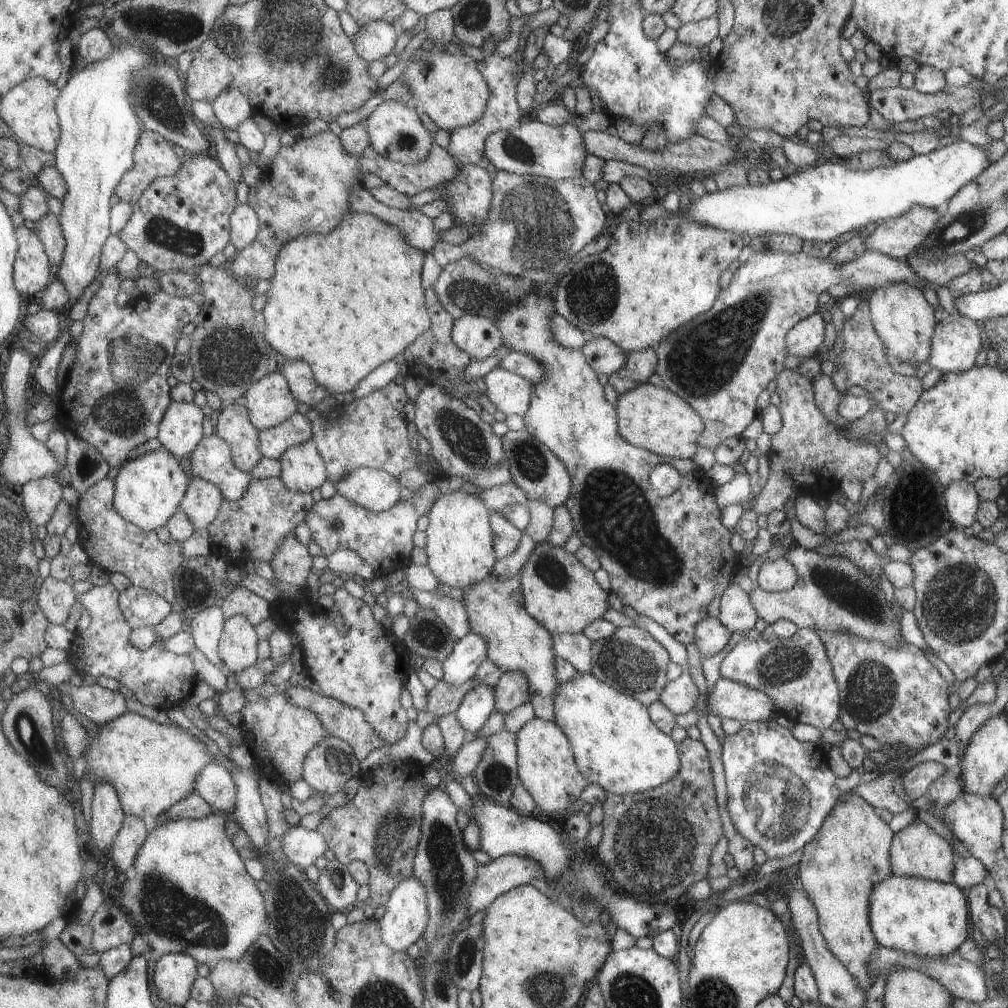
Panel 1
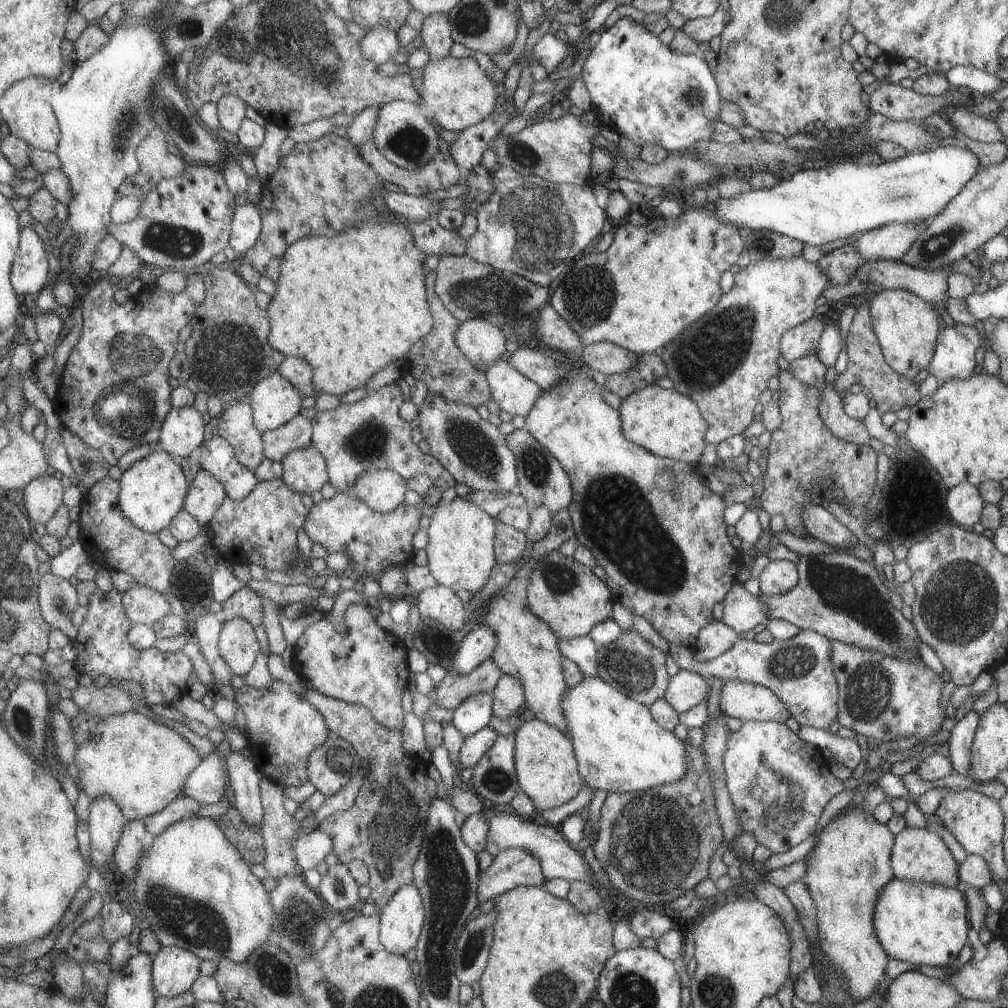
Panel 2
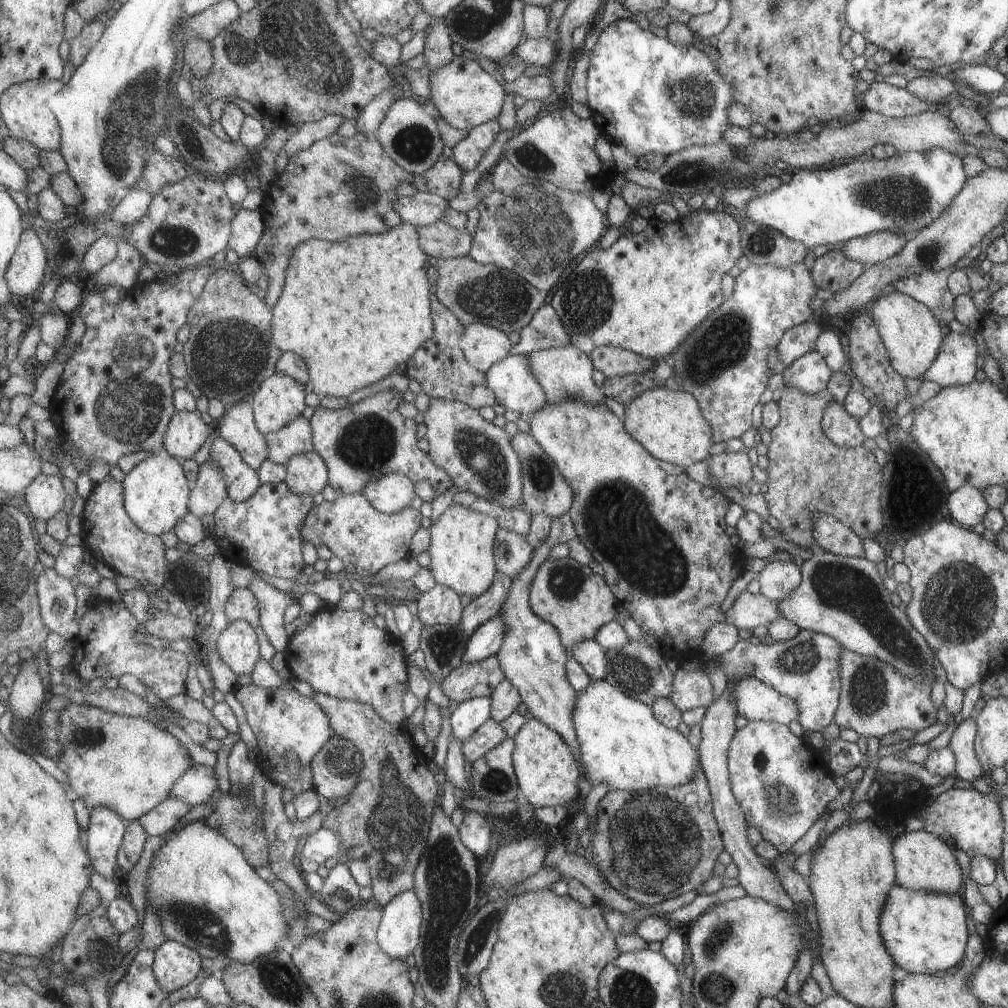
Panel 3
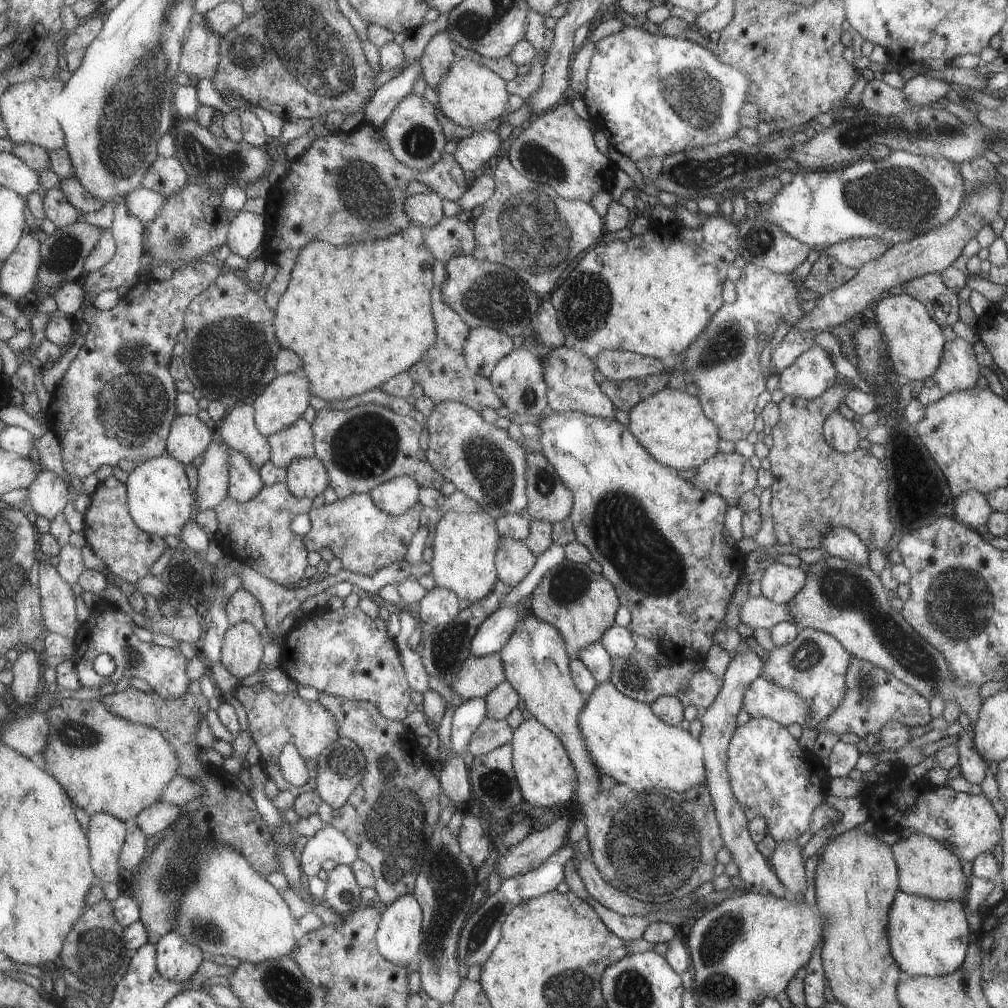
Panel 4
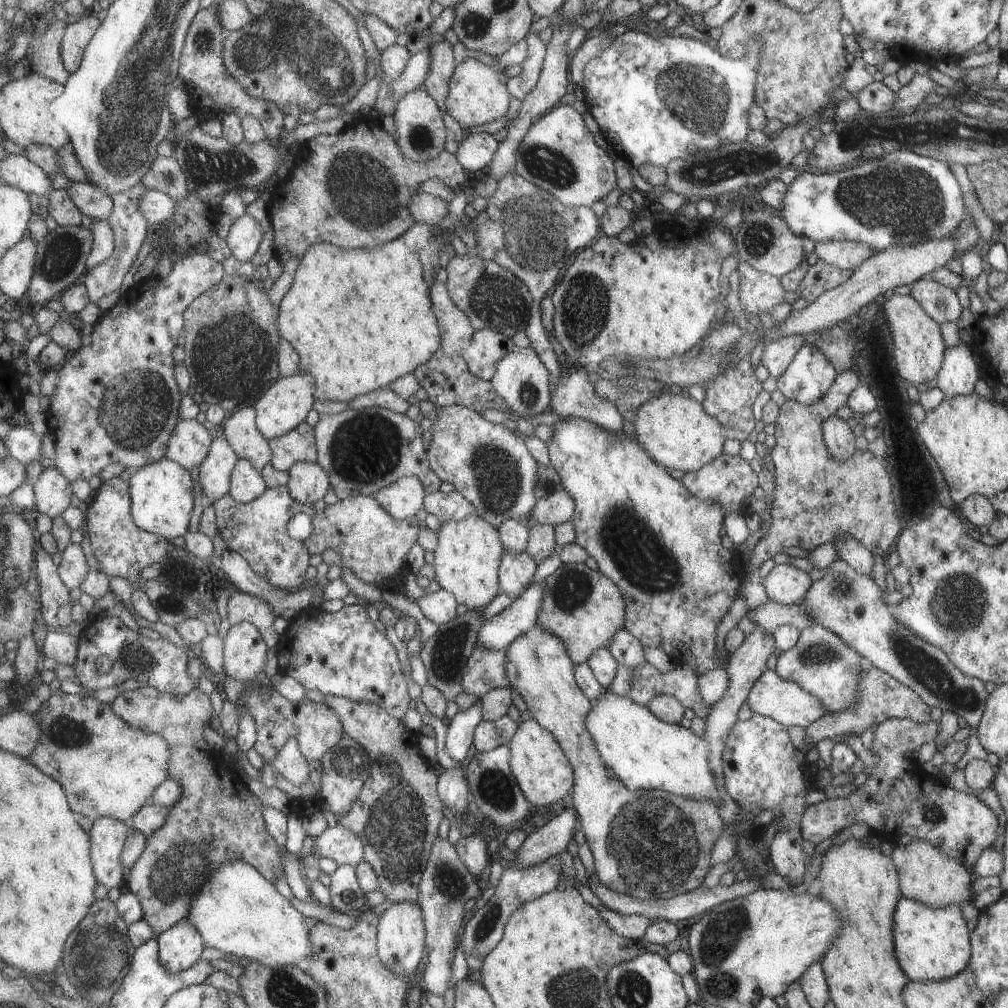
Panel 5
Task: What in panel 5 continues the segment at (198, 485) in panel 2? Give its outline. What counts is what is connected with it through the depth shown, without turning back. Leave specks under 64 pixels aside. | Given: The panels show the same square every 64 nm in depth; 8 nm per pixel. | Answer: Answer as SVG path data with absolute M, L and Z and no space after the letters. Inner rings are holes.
M223 436L213 438L208 456L196 471L203 496L211 505L228 492L231 470L237 458Z

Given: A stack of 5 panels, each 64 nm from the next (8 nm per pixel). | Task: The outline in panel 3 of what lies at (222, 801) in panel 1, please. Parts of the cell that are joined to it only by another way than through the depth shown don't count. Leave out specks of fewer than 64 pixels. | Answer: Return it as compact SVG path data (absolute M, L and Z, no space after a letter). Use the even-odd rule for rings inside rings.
M197 765L185 771L184 775L169 790L168 798L177 798L187 802L187 806L210 802L213 792L217 790L217 779L213 768Z

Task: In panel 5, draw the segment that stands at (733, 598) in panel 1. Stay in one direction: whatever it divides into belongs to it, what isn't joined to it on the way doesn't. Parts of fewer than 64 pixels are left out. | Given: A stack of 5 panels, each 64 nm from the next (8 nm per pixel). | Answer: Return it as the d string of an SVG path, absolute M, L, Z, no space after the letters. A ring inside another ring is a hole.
M767 600L761 608L745 612L745 616L750 622L761 626L767 632L774 632L775 628L781 625L791 625L800 631L813 625L813 622L809 620L807 610L799 606L799 603L782 605Z

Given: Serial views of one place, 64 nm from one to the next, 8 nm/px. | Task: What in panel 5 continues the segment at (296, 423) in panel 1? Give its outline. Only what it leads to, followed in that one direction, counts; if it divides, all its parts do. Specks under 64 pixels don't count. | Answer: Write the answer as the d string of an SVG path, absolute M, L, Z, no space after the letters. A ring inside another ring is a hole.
M305 422L297 424L283 436L271 438L268 444L272 449L269 463L275 470L288 471L297 462L316 462L315 433Z

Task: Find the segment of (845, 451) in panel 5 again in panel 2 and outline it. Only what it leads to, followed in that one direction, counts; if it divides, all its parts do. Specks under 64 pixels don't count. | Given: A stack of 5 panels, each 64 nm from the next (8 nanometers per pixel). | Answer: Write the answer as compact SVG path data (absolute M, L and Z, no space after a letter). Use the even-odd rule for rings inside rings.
M823 384L820 397L820 418L828 426L829 432L843 442L867 444L871 436L867 434L862 420L852 419L843 412L842 398L830 384Z

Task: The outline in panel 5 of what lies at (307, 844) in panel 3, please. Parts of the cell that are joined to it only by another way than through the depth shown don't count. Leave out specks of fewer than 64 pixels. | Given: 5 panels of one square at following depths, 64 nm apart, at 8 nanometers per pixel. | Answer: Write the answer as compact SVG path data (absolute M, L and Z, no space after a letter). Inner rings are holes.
M343 826L326 827L319 836L313 838L310 852L299 858L301 873L306 882L317 880L320 872L317 864L321 858L331 858L337 865L356 865L363 855L363 843L355 832Z

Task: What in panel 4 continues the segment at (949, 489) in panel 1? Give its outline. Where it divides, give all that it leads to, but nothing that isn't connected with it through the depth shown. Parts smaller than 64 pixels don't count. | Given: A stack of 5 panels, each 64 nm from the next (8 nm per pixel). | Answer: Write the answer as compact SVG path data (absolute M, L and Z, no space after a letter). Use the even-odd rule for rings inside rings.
M967 490L959 498L953 499L954 515L961 524L969 524L971 528L977 528L981 524L987 524L989 514L993 511L989 508L985 495L975 490Z

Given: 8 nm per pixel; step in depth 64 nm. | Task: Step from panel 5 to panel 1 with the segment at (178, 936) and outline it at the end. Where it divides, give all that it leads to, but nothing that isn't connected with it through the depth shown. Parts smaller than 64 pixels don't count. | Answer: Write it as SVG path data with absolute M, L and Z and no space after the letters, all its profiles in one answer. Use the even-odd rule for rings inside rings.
M181 952L163 954L152 960L154 994L160 1001L168 1004L183 1005L191 994L195 982L197 961Z

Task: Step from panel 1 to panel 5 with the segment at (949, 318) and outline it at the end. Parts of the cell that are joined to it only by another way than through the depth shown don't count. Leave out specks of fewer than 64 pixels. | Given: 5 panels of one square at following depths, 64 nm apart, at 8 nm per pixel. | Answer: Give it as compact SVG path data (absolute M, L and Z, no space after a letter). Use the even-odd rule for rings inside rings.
M958 343L945 350L940 372L935 376L937 388L943 392L945 398L967 396L973 392L973 384L977 380L977 368L967 348L969 346Z

